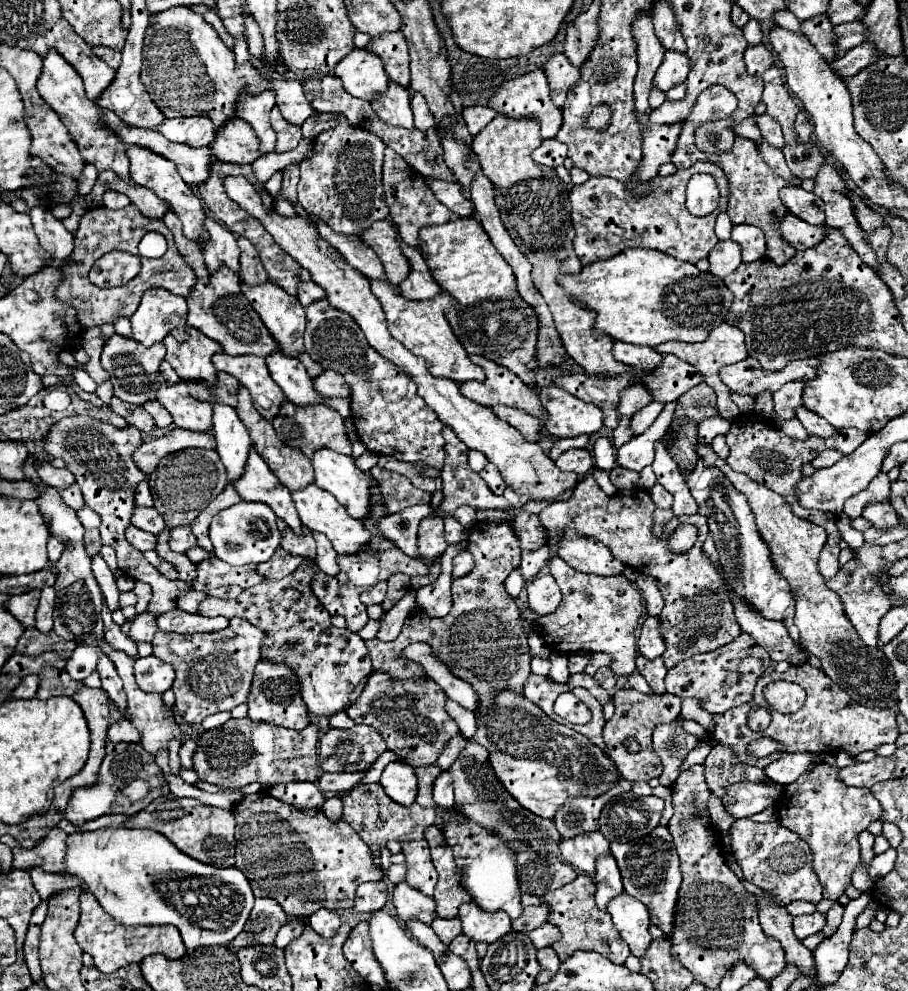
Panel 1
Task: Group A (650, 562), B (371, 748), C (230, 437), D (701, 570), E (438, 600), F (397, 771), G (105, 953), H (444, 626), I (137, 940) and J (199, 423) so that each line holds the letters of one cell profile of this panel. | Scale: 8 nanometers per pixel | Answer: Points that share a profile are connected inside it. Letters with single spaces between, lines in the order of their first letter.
A D
B
C
E
F
G I
H
J

